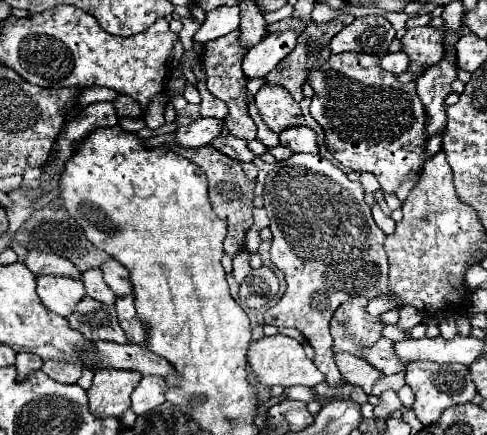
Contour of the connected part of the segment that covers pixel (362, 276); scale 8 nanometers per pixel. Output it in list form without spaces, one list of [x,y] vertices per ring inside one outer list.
[[[293,154],[289,160],[277,162],[281,170],[273,176],[273,184],[265,186],[265,210],[271,220],[271,262],[285,274],[287,290],[283,298],[265,312],[265,324],[297,328],[315,350],[315,366],[325,374],[325,382],[333,388],[341,388],[341,374],[333,362],[333,340],[329,334],[329,322],[339,304],[353,296],[365,296],[367,300],[387,296],[387,254],[383,250],[385,234],[373,222],[371,208],[363,200],[361,182],[351,182],[343,170],[333,166],[319,154]]]

